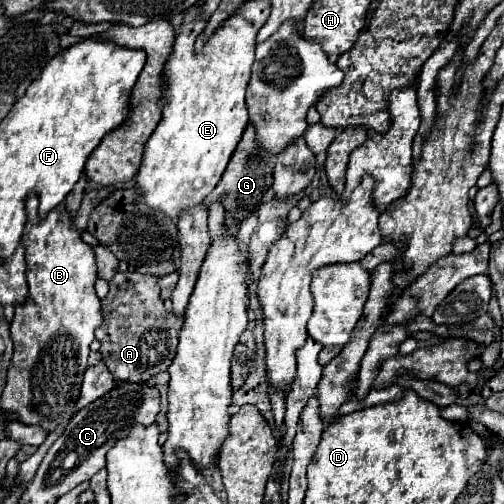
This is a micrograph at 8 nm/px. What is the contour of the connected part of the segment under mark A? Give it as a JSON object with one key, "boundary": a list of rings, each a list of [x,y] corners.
{"boundary":[[[118,272],[110,280],[110,292],[102,298],[104,322],[96,332],[100,340],[102,362],[108,366],[116,380],[150,380],[166,370],[174,360],[178,346],[178,330],[182,320],[164,310],[160,298],[158,278],[140,272]]]}

